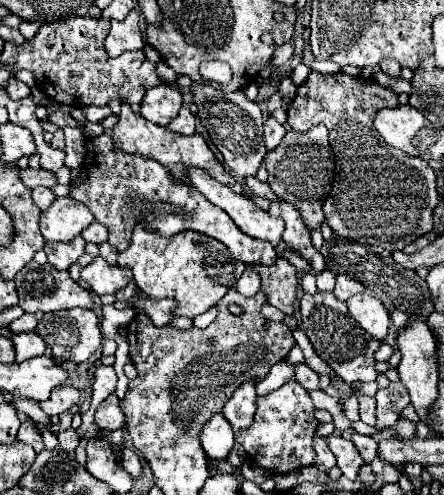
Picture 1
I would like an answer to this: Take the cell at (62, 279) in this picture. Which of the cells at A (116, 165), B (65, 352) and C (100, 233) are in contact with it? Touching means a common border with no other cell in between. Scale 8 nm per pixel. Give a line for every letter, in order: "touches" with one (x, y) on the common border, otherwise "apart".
A: apart
B: touches (67, 309)
C: apart

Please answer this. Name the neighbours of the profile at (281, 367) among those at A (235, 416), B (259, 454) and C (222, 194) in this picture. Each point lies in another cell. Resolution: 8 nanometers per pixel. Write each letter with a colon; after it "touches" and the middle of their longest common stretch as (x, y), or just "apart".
A: touches (255, 388)
B: touches (276, 389)
C: apart

